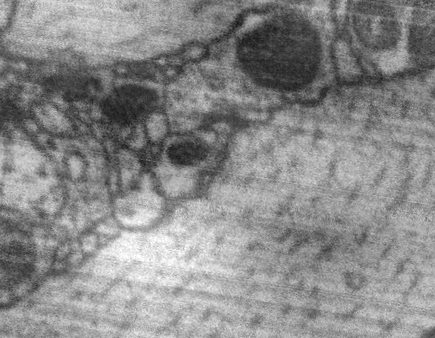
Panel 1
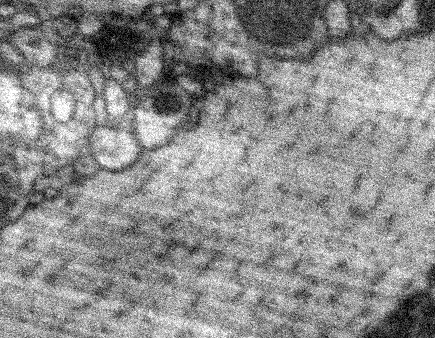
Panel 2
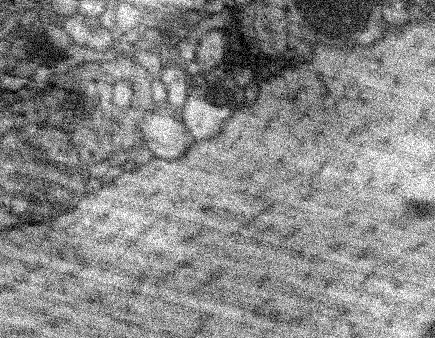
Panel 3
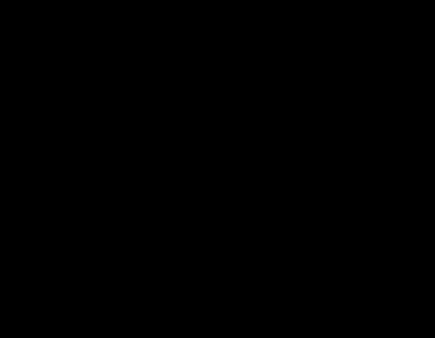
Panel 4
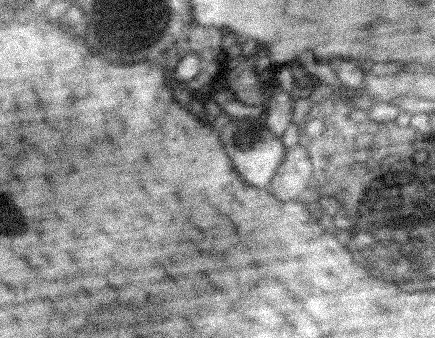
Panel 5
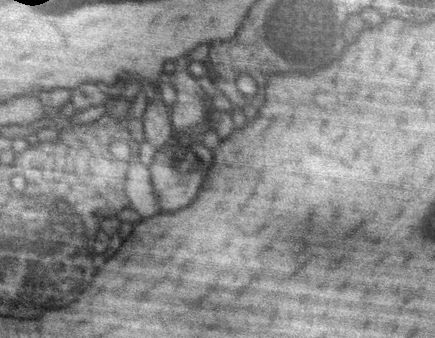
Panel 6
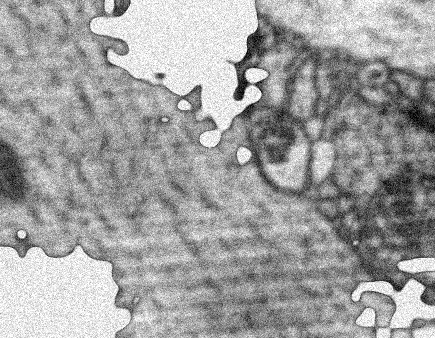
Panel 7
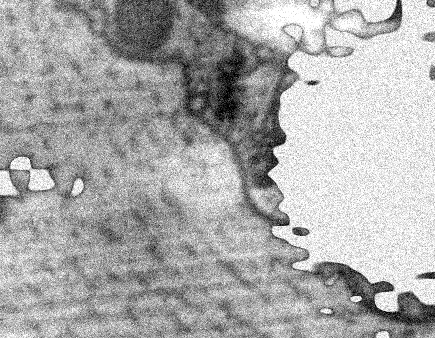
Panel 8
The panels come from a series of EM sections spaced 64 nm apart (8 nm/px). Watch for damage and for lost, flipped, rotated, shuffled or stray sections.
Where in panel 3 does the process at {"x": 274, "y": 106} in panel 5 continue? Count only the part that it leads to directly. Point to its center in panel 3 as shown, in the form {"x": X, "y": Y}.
{"x": 173, "y": 77}

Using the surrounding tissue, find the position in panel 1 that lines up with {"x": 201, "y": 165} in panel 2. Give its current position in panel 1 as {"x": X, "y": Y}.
{"x": 218, "y": 214}

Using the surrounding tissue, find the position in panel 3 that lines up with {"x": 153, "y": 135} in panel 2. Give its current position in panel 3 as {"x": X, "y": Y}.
{"x": 212, "y": 126}

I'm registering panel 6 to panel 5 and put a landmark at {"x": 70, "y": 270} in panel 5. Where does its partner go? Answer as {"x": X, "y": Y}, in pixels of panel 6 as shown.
{"x": 372, "y": 282}

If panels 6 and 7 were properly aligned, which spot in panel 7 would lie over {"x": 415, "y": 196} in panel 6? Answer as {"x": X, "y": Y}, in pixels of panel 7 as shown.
{"x": 41, "y": 163}

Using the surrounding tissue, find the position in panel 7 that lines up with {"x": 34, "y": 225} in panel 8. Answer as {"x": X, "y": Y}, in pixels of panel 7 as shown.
{"x": 50, "y": 197}

